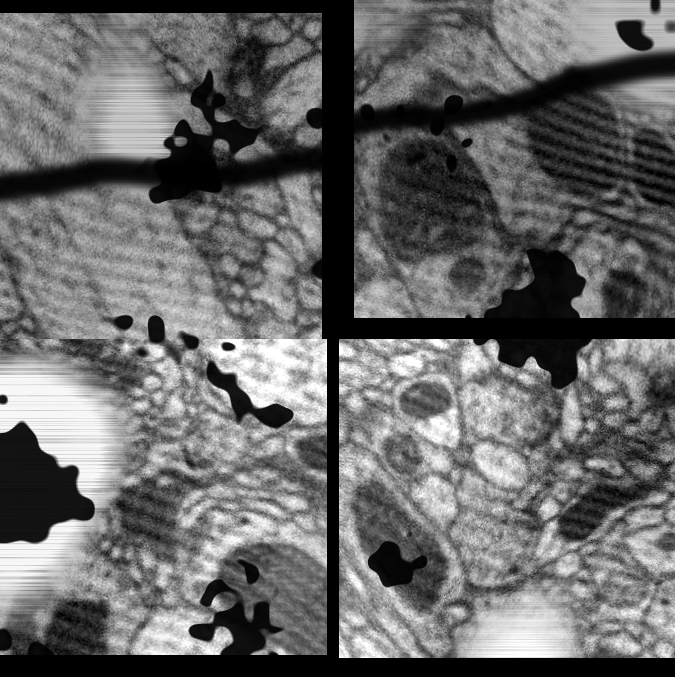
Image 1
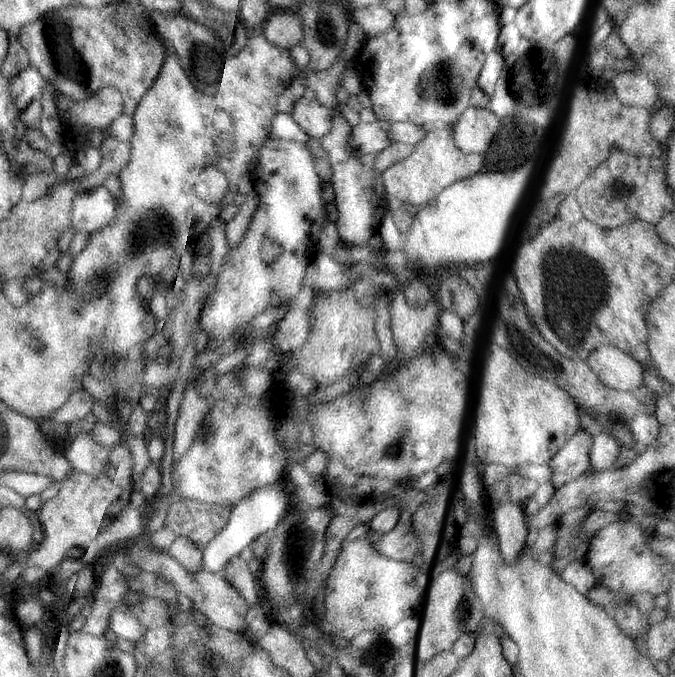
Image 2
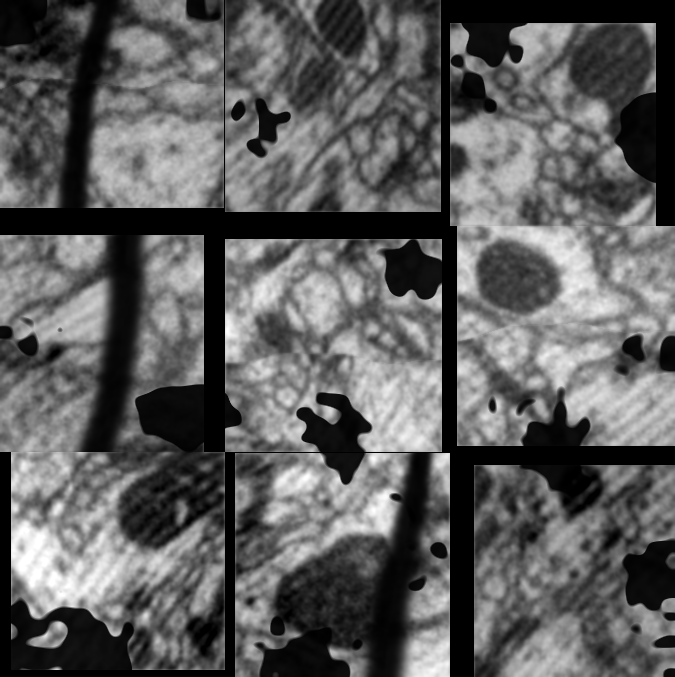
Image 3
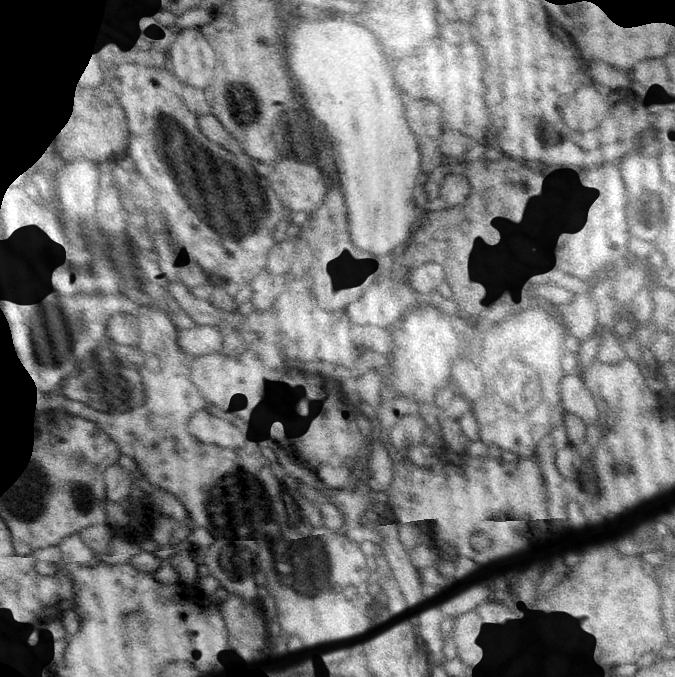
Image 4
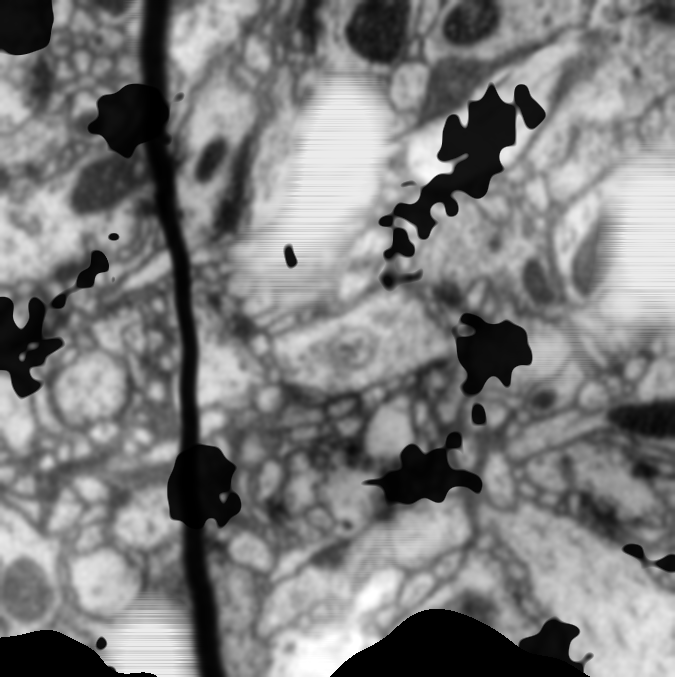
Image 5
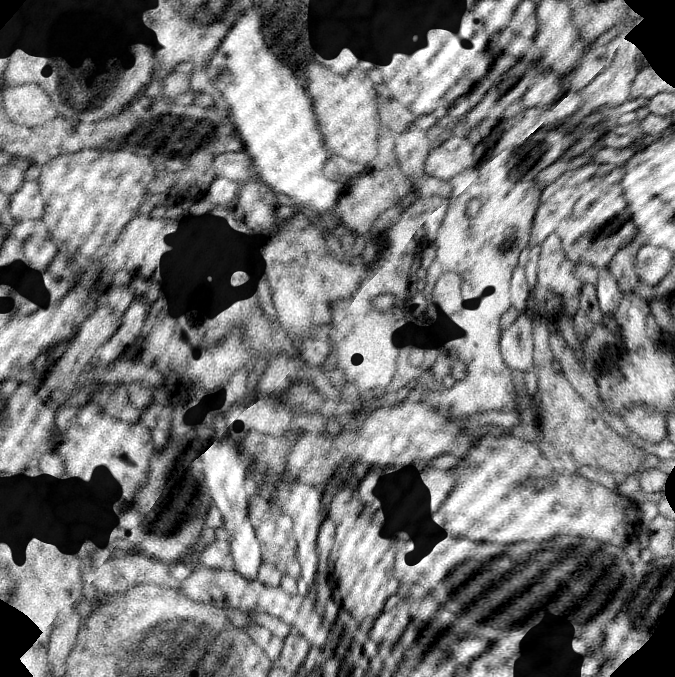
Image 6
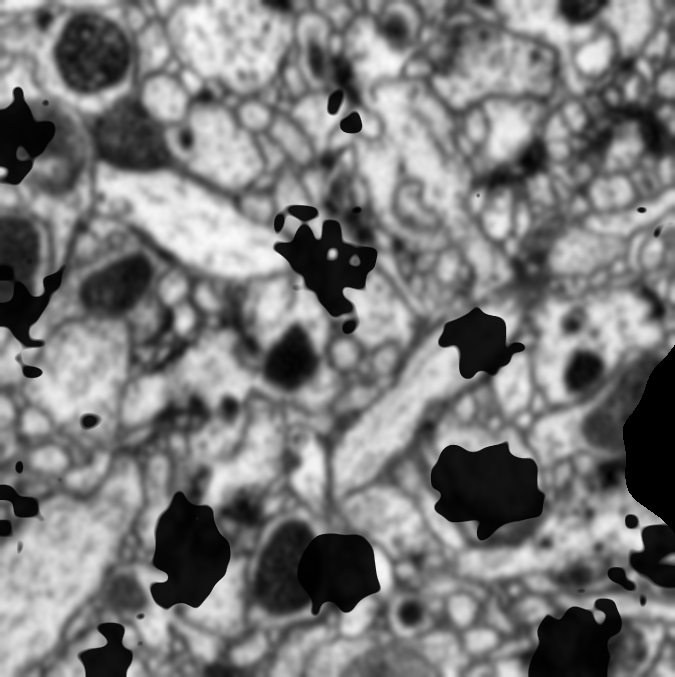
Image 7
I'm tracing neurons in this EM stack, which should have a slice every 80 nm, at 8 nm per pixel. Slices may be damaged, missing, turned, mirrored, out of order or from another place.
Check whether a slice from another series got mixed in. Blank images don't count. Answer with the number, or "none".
1

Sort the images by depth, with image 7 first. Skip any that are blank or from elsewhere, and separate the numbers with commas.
7, 6, 2, 5, 4, 3

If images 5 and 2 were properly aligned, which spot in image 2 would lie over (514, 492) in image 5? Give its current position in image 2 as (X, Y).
(523, 564)

